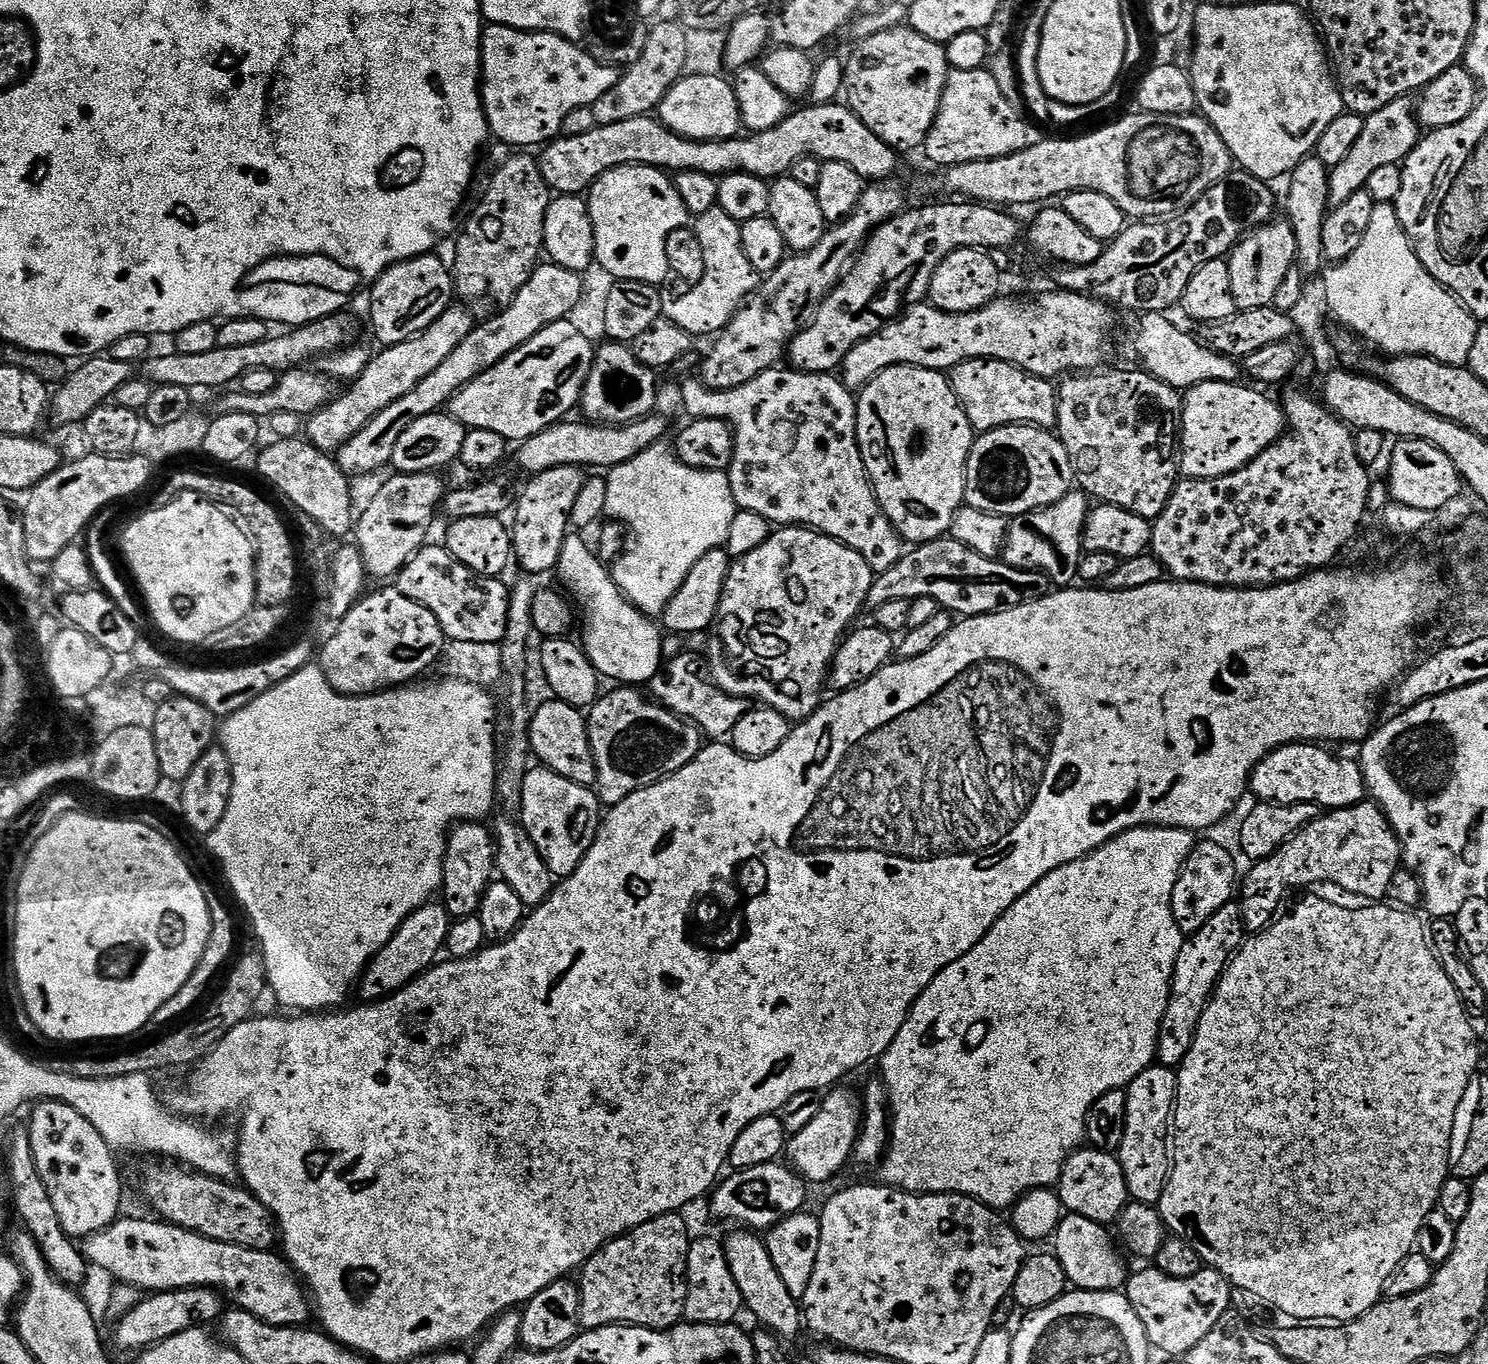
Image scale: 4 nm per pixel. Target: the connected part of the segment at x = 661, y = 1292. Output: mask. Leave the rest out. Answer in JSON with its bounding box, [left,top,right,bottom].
[579,1212,688,1329]

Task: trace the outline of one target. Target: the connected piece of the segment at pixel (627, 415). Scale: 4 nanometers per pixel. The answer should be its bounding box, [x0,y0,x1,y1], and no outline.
[579,343,657,424]

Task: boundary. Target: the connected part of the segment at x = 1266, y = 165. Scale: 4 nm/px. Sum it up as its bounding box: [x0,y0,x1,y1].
[1190,4,1346,182]

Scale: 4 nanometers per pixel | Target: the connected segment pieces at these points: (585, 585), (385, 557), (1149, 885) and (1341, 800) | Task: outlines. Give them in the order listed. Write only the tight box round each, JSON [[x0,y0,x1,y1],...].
[[555,535,662,686],[354,472,446,577],[878,826,1194,1210],[1250,742,1365,810]]

